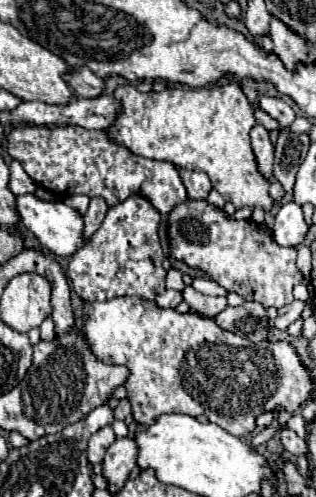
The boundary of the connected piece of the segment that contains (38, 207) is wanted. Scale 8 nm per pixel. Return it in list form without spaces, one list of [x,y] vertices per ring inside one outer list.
[[[24,194],[16,198],[16,206],[24,226],[28,226],[28,230],[34,232],[40,244],[56,256],[72,256],[74,252],[78,252],[78,248],[84,248],[88,244],[88,240],[84,238],[82,216],[78,216],[78,212],[74,212],[74,208],[66,206],[64,202],[42,202],[34,194]]]

